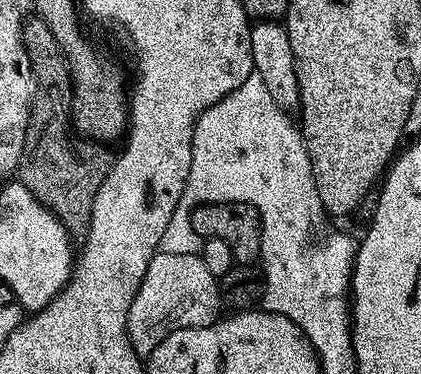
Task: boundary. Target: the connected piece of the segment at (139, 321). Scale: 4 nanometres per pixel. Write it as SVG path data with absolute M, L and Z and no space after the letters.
M158 250L147 265L143 281L127 313L127 333L135 353L147 357L173 331L206 327L223 315L223 291L218 276L203 265L200 254L185 255L184 250Z

